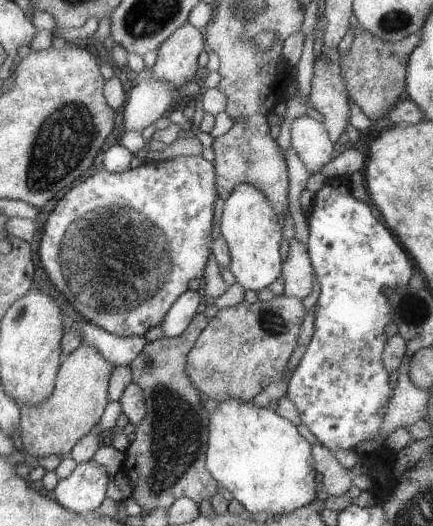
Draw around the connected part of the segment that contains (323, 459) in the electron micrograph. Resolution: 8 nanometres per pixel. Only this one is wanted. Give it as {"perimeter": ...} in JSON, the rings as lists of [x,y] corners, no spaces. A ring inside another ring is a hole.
{"perimeter":[[[312,444],[311,453],[318,480],[318,489],[328,495],[344,494],[351,486],[352,478],[349,470],[340,465],[334,458],[333,452],[322,444]]]}

